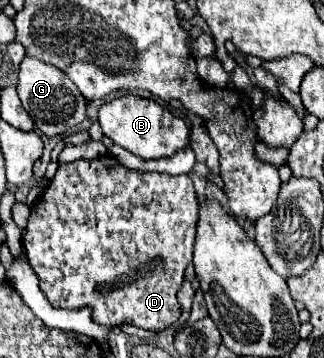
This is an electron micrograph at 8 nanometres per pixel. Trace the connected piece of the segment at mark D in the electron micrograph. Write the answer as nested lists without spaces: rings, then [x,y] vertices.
[[[96,158],[96,160],[78,160],[70,164],[60,164],[56,176],[50,180],[44,196],[32,206],[28,226],[24,230],[22,246],[26,250],[28,262],[34,268],[38,276],[38,284],[44,292],[44,296],[50,300],[54,308],[68,308],[68,310],[80,310],[90,308],[92,320],[96,324],[104,326],[122,326],[122,324],[134,324],[144,330],[166,330],[168,326],[176,324],[182,308],[176,300],[176,292],[180,284],[184,282],[184,270],[192,262],[192,248],[194,248],[194,236],[196,236],[196,224],[198,224],[198,198],[194,194],[194,184],[188,174],[170,176],[170,174],[158,174],[158,172],[136,172],[124,168],[116,158]]]

